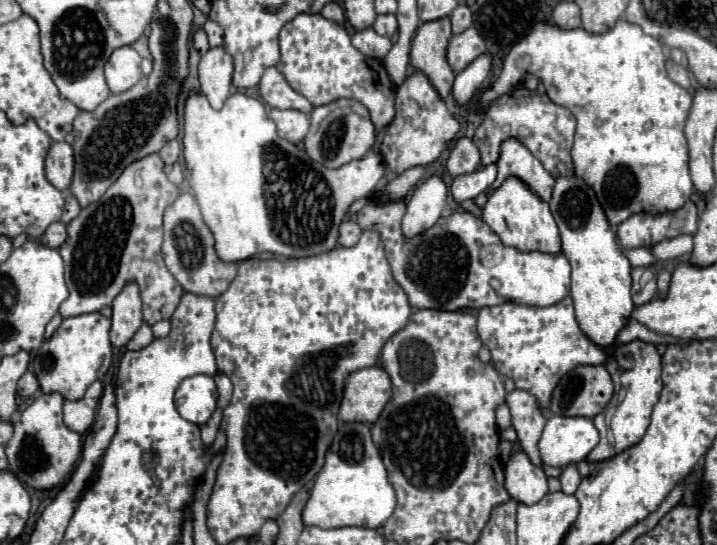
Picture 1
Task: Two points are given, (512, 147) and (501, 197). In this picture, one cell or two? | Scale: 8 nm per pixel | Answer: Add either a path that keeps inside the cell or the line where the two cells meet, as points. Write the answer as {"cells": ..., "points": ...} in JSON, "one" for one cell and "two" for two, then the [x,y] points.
{"cells":"two","points":[[496,185],[504,182],[509,175],[516,175],[520,180],[527,182],[528,186],[531,186],[532,189]]}

